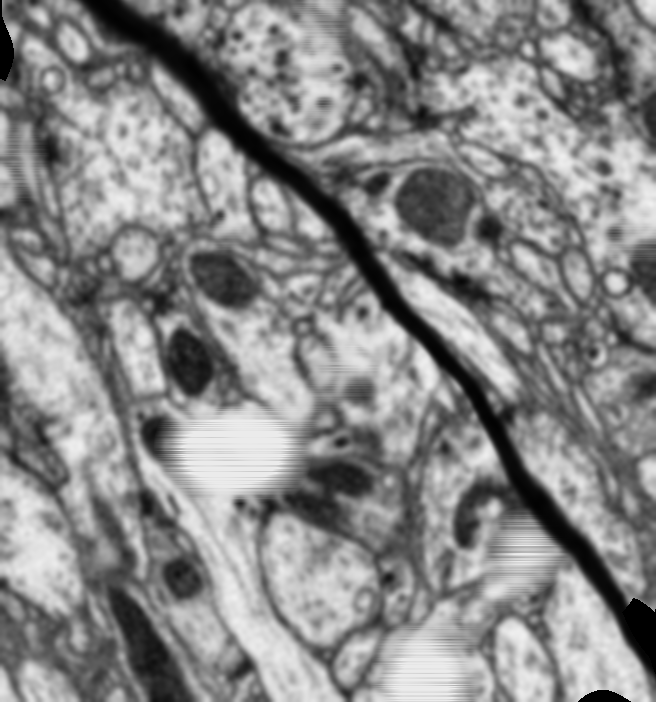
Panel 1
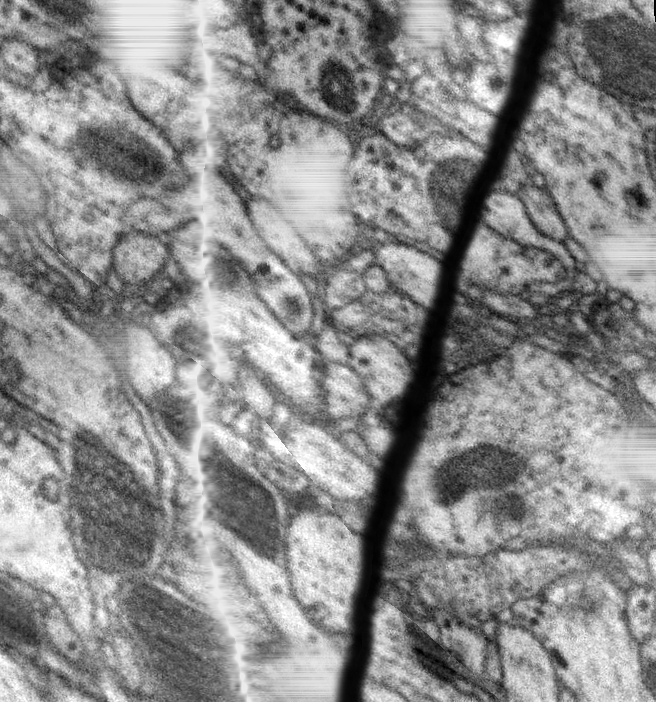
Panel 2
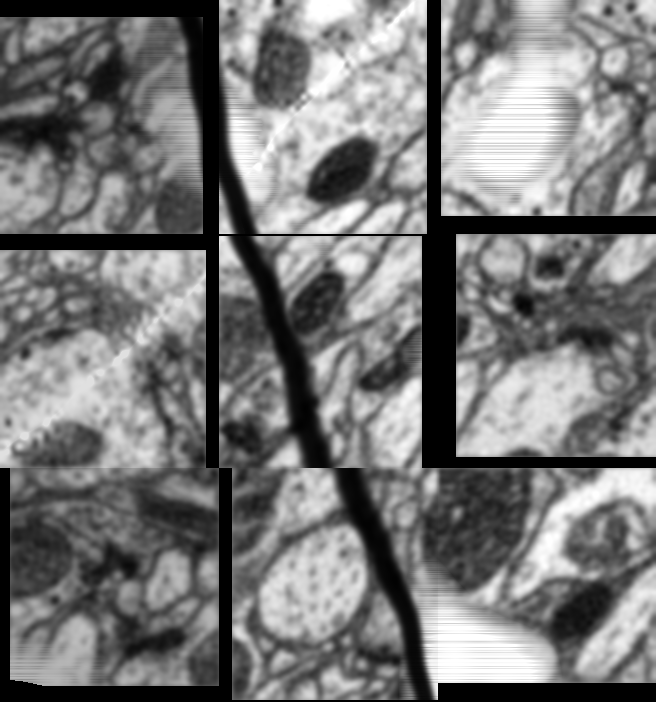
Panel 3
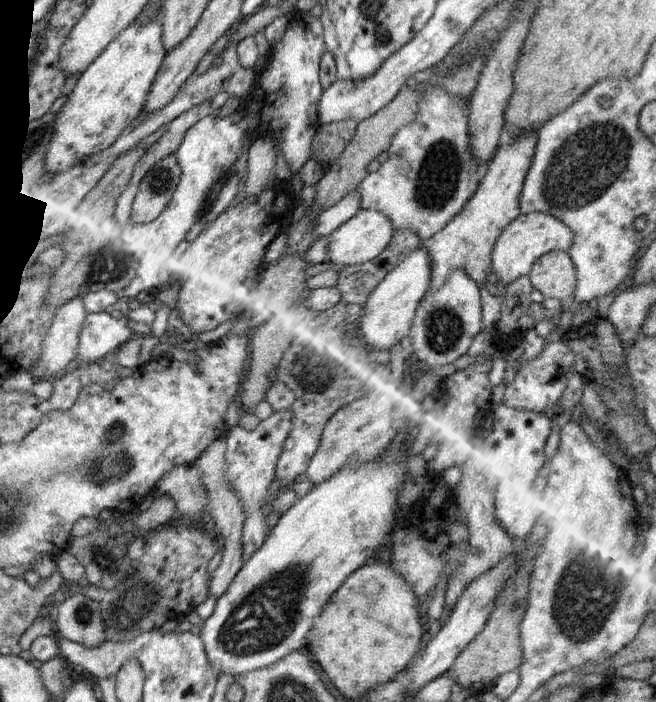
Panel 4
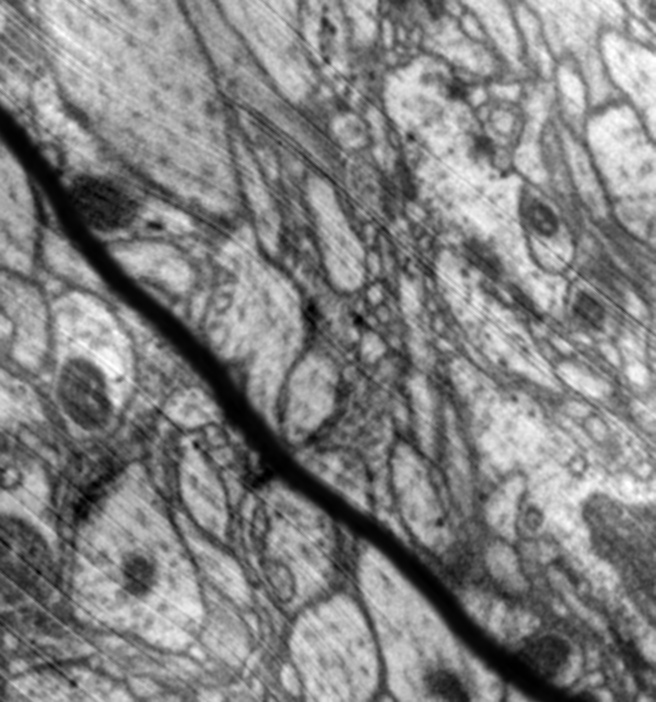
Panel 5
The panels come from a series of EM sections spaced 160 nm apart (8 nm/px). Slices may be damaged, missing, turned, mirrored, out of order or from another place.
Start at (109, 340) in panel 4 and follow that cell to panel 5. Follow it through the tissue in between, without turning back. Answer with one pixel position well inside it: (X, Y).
(573, 375)

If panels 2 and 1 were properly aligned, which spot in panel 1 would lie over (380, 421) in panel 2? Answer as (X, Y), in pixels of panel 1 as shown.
(346, 402)

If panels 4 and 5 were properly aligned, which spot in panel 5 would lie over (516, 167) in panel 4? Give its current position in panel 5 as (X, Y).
(209, 196)

